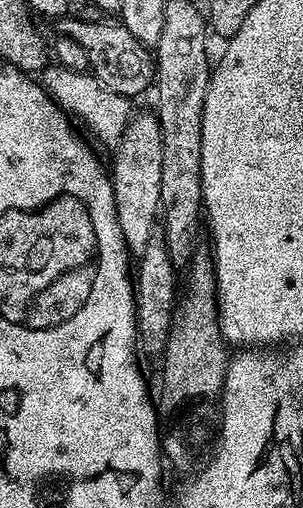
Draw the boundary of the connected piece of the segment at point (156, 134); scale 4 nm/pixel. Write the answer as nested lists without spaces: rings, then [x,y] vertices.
[[[137,110],[129,118],[126,129],[115,144],[116,156],[110,162],[110,178],[114,189],[114,209],[118,213],[118,225],[124,234],[133,256],[140,256],[158,225],[160,190],[162,189],[162,129],[159,114]]]

